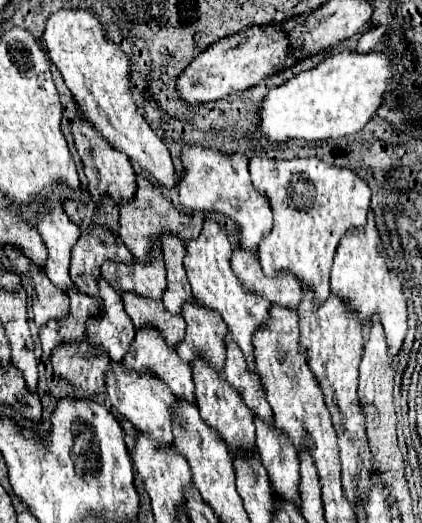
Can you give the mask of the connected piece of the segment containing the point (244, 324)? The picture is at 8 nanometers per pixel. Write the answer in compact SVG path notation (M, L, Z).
M206 220L202 226L202 232L196 240L186 240L184 242L186 256L184 256L184 266L188 274L188 282L192 286L194 298L216 312L222 314L228 332L232 334L234 342L242 348L246 362L254 368L254 346L252 346L252 334L256 328L266 324L266 316L270 310L270 304L266 298L248 292L238 276L230 268L230 256L232 256L232 244L228 242L228 234L216 220Z

